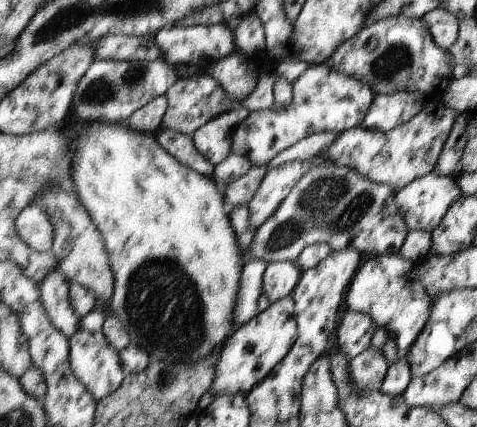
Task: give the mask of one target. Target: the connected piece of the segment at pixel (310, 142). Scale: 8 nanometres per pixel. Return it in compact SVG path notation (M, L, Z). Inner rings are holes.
M313 132L313 134L301 139L293 147L286 151L279 152L279 156L275 156L266 168L275 168L287 162L301 162L301 160L309 160L320 155L324 150L327 150L341 132Z

